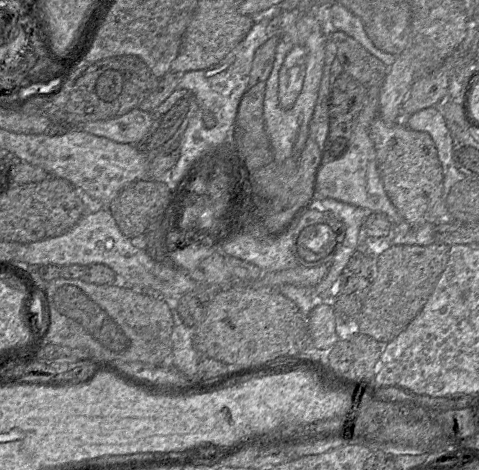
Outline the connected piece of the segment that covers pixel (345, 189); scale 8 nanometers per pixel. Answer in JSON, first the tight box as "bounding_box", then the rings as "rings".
{"bounding_box":[313,118,407,225],"rings":[[[356,118],[353,122],[353,134],[347,153],[339,160],[327,164],[321,163],[313,183],[316,195],[320,200],[321,198],[333,198],[344,203],[364,208],[370,212],[383,213],[394,225],[407,225],[385,191],[384,184],[378,170],[375,146],[369,135],[369,130],[357,122]]]}

